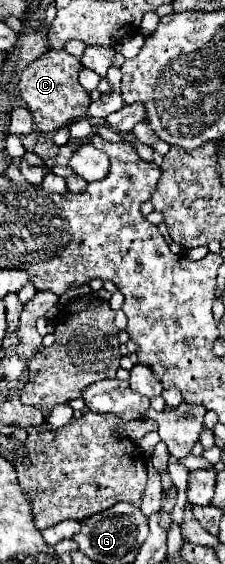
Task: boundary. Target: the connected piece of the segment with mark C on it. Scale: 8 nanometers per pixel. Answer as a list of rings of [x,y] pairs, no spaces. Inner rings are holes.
[[[49,50],[47,54],[43,54],[39,60],[35,60],[33,64],[29,64],[23,70],[19,88],[21,88],[21,96],[27,104],[27,108],[33,114],[33,122],[35,122],[37,130],[51,132],[51,130],[71,124],[69,120],[73,120],[73,118],[85,116],[91,98],[89,98],[89,92],[83,90],[77,80],[77,72],[81,68],[83,66],[81,66],[79,58],[67,54],[65,50],[59,50],[59,52]]]

